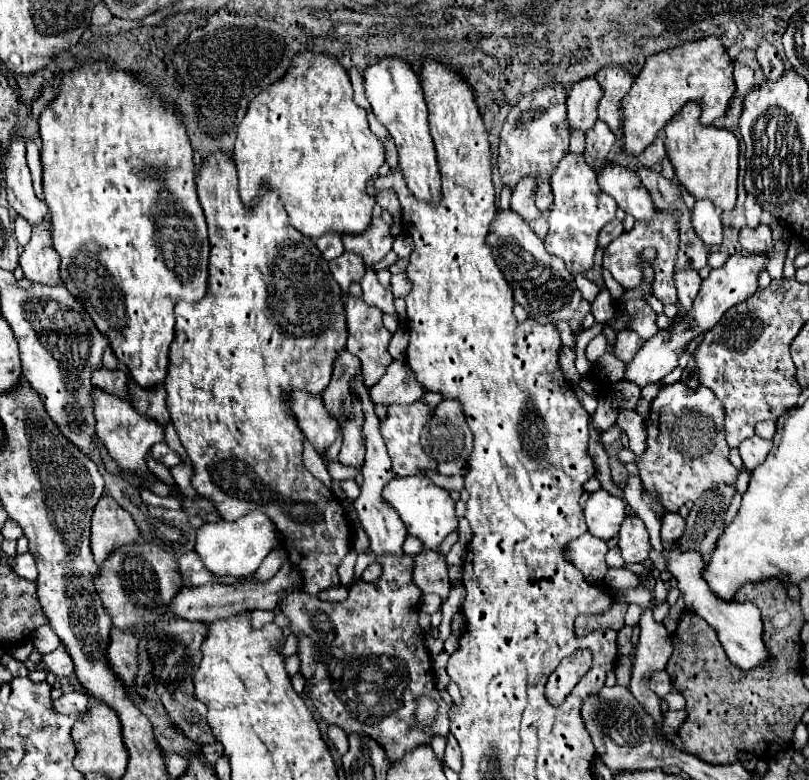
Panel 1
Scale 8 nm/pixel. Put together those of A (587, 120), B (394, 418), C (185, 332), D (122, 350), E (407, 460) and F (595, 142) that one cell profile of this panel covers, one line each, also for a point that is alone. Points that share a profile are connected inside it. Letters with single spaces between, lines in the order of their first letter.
A
B E
C
D
F

